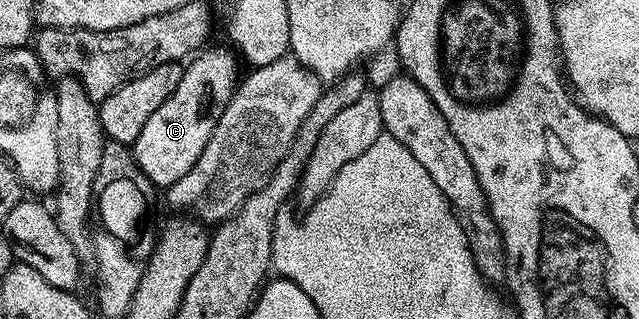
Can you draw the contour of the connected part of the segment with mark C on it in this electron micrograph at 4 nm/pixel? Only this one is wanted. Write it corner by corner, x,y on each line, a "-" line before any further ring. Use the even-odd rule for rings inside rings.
211,48
196,52
186,62
177,91
173,91
157,111
153,111
149,123
145,123
141,135
137,135
135,140
135,163
156,187
177,183
177,179
184,177
193,163
201,159
201,151
205,151
205,143
209,143
209,135
213,135
217,119
225,115
225,107
229,107
229,99
235,94
236,54
230,48

